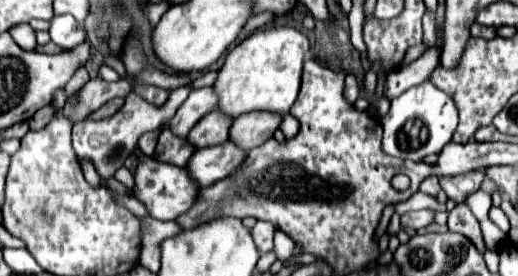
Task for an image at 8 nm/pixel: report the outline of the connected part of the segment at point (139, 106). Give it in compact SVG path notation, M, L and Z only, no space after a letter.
M182 86L182 88L176 88L172 90L168 102L164 106L154 106L154 104L148 104L144 98L140 98L138 94L130 92L126 96L126 102L122 106L120 112L116 112L114 116L106 118L106 120L84 120L82 124L74 124L72 128L72 144L74 144L74 150L76 150L76 156L78 158L84 158L84 160L90 160L94 164L94 168L98 170L98 174L102 178L108 178L124 164L124 160L132 154L138 138L144 134L144 132L150 132L150 130L162 130L170 124L170 120L174 118L174 112L182 106L182 102L190 96L194 88L192 86Z

